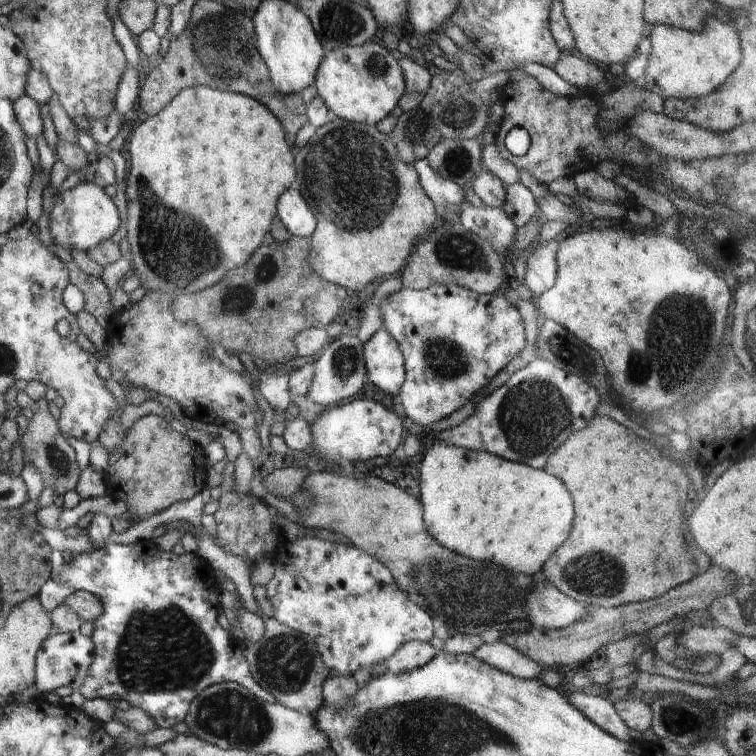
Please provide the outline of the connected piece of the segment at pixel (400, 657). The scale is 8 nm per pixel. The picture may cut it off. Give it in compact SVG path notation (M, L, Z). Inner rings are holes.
M411 640L396 649L386 660L389 671L394 674L410 672L424 666L436 656L437 650L426 641Z

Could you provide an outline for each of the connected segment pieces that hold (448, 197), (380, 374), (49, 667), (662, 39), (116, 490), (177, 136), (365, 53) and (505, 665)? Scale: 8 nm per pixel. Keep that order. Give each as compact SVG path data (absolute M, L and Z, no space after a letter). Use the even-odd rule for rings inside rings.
M426 157L411 164L417 172L420 184L435 206L448 204L459 210L462 201L466 201L468 188L463 188L452 180L445 179L429 165Z
M383 327L377 330L371 338L363 344L365 358L366 380L378 386L380 390L392 394L394 399L400 392L400 387L405 381L405 364L402 351L396 339Z
M57 633L49 636L40 646L35 658L35 684L42 693L55 692L60 686L69 686L78 691L95 657L95 644L91 636L80 633Z
M714 15L708 20L707 25L703 26L700 32L688 32L681 28L672 26L656 26L650 32L650 44L652 52L647 55L647 67L645 70L645 90L656 92L664 100L667 98L695 99L707 97L728 80L728 77L738 68L740 64L741 44L739 36L730 21L722 22Z
M156 414L136 421L118 449L109 452L108 467L102 472L108 494L124 501L134 521L151 517L174 502L190 500L205 489L205 450L172 428Z
M199 86L182 89L156 116L148 117L143 121L130 137L128 147L131 160L125 176L125 193L127 194L128 226L127 238L131 252L128 258L131 261L132 273L140 276L141 285L146 291L162 291L174 294L197 293L216 284L228 270L236 266L244 266L253 255L253 252L264 242L264 236L270 232L272 218L276 216L276 202L280 195L294 186L294 150L285 139L285 132L280 121L260 101L245 94L232 91L211 89Z
M378 39L360 46L325 51L314 84L317 95L324 100L334 117L367 125L376 125L397 112L400 97L406 92L398 54L390 52Z
M501 640L484 643L473 652L473 655L484 662L494 665L506 674L523 679L538 679L545 669L534 659L527 657L518 649L503 643Z

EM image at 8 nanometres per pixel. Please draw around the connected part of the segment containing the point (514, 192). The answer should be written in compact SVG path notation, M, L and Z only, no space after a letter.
M520 181L505 187L506 200L504 212L510 220L517 226L525 225L538 210L538 205L534 195Z

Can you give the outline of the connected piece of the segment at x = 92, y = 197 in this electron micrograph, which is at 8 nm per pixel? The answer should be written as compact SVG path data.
M83 179L73 188L55 195L54 206L50 210L49 227L54 244L63 248L88 252L99 242L114 236L120 226L120 214L114 202L104 191L104 187L93 180Z

